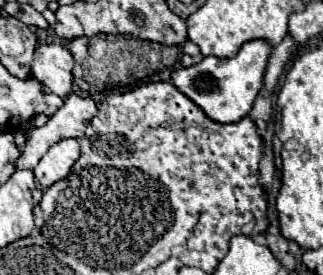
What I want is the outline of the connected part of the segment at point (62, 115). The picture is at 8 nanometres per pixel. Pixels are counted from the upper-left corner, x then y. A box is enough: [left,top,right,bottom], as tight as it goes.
[16,93,98,169]

